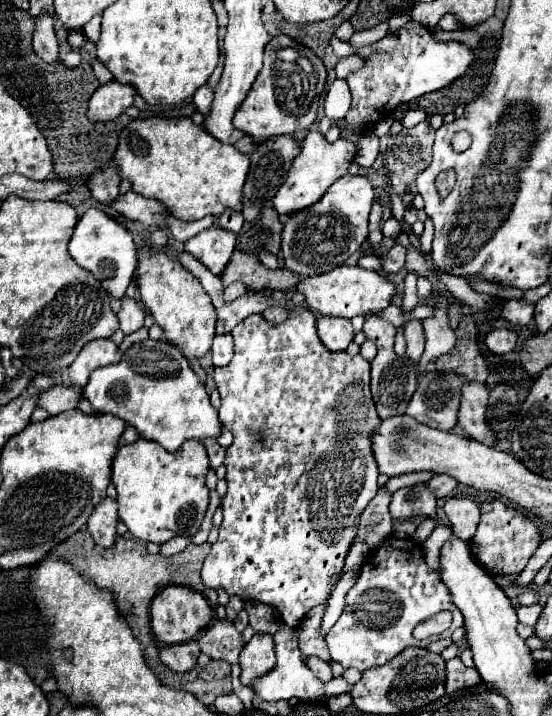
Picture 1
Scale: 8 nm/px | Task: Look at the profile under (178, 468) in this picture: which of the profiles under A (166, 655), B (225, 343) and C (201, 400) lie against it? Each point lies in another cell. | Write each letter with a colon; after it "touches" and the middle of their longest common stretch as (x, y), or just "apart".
A: apart
B: apart
C: touches (167, 449)

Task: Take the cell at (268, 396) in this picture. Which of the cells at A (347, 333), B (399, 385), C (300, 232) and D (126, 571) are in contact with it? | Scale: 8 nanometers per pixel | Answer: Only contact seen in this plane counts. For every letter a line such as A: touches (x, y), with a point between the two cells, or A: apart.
A: touches (322, 342)
B: touches (371, 393)
C: apart
D: touches (200, 572)

